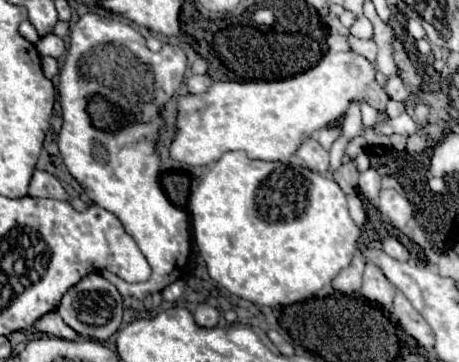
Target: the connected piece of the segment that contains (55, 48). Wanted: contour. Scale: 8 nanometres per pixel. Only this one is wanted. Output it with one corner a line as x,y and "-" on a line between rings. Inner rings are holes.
48,34
48,36
40,38
36,42
36,48
38,48
40,54
50,54
54,58
56,58
56,54
64,54
64,50
66,50
64,40
60,36
56,36
56,34

